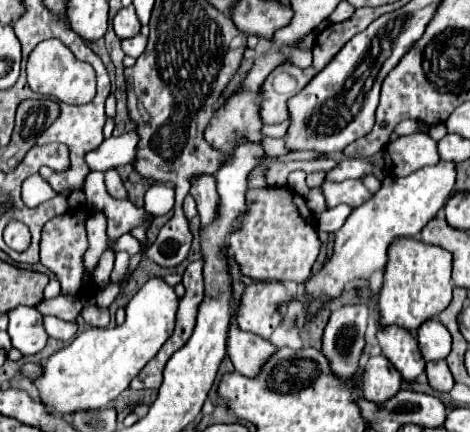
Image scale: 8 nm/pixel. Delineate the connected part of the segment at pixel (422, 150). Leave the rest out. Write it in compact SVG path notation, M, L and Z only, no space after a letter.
M414 133L408 137L398 137L388 143L386 169L396 177L406 177L426 165L436 165L440 155L436 151L436 141L426 133Z

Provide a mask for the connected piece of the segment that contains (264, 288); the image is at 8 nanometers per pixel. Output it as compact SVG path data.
M252 283L244 289L237 314L237 324L242 331L268 339L280 325L282 315L278 313L280 303L288 303L294 295L282 283Z

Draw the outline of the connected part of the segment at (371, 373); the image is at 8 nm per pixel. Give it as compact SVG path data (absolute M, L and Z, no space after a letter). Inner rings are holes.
M384 355L368 359L362 373L362 395L366 401L384 405L384 401L392 399L400 391L400 385L400 373Z

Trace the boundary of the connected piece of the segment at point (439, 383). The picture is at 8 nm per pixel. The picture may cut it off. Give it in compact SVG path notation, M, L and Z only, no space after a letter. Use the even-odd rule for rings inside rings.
M430 361L426 363L426 375L428 375L428 383L432 389L436 391L450 391L454 387L454 379L452 373L446 365L446 361Z

